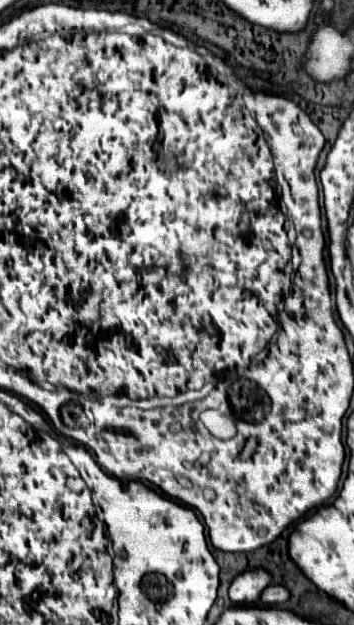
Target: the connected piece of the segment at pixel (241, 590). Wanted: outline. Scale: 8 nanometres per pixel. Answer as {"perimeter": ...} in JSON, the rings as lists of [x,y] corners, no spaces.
{"perimeter":[[[252,570],[244,572],[234,578],[228,590],[228,598],[234,604],[256,604],[258,602],[258,592],[270,584],[270,574],[266,570]]]}

